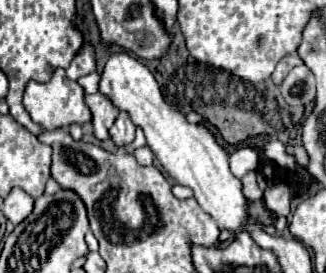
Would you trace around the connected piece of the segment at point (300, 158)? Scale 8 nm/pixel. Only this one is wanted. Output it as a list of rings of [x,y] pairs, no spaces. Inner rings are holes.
[[[287,144],[286,151],[289,156],[293,156],[293,158],[295,158],[295,162],[297,162],[297,164],[301,164],[301,166],[307,166],[307,160],[309,160],[309,156],[307,156],[307,150],[305,150],[301,144],[299,144],[299,146]]]

